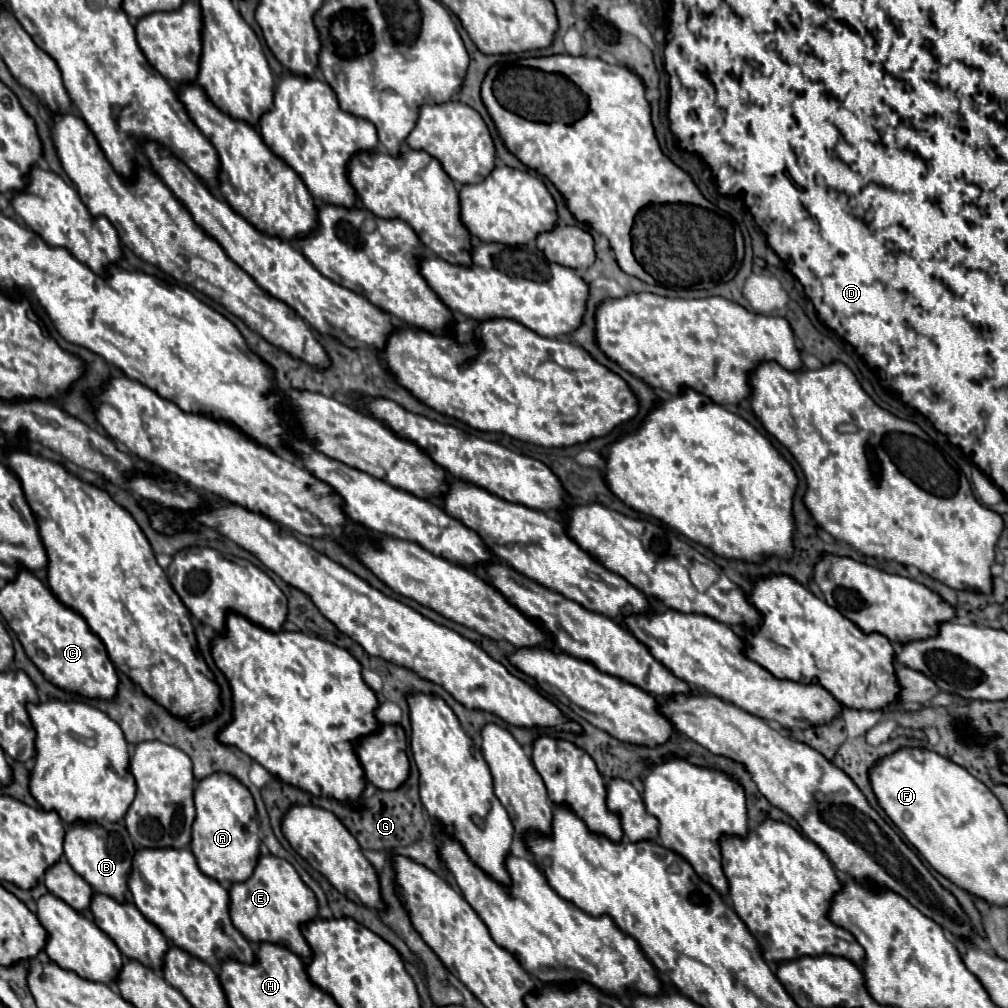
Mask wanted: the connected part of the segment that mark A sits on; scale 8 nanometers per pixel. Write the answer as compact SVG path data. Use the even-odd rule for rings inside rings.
M212 773L198 781L194 789L196 819L192 823L190 851L204 875L220 883L246 881L258 861L260 833L256 819L256 803L252 793L236 777L228 773Z

